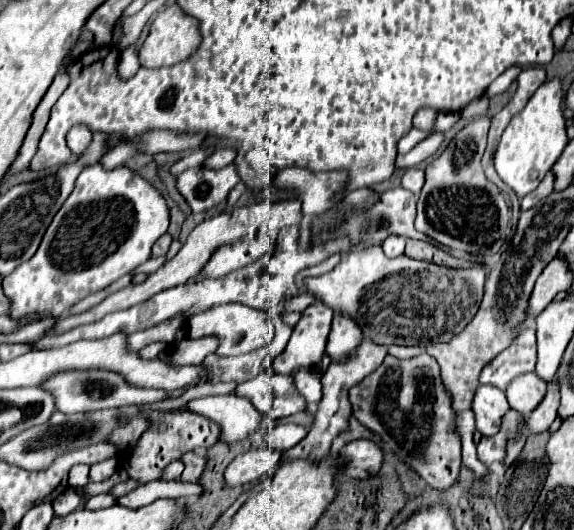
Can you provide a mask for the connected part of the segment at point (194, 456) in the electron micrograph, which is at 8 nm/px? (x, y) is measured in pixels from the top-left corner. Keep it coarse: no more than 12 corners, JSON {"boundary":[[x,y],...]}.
{"boundary":[[197,452],[185,454],[183,482],[197,484],[205,470],[207,458]]}

